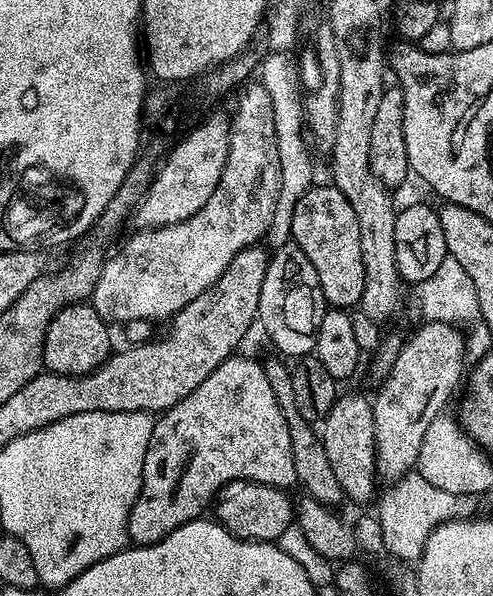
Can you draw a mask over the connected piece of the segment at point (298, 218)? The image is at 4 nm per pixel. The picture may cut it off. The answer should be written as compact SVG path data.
M330 183L312 186L297 202L293 210L293 230L291 239L301 250L305 250L305 258L313 262L313 270L317 270L317 282L321 282L323 296L331 308L351 310L358 305L361 294L365 290L365 262L361 254L361 230L357 222L357 214L353 214L353 206L349 206L349 198L341 194L341 190Z

